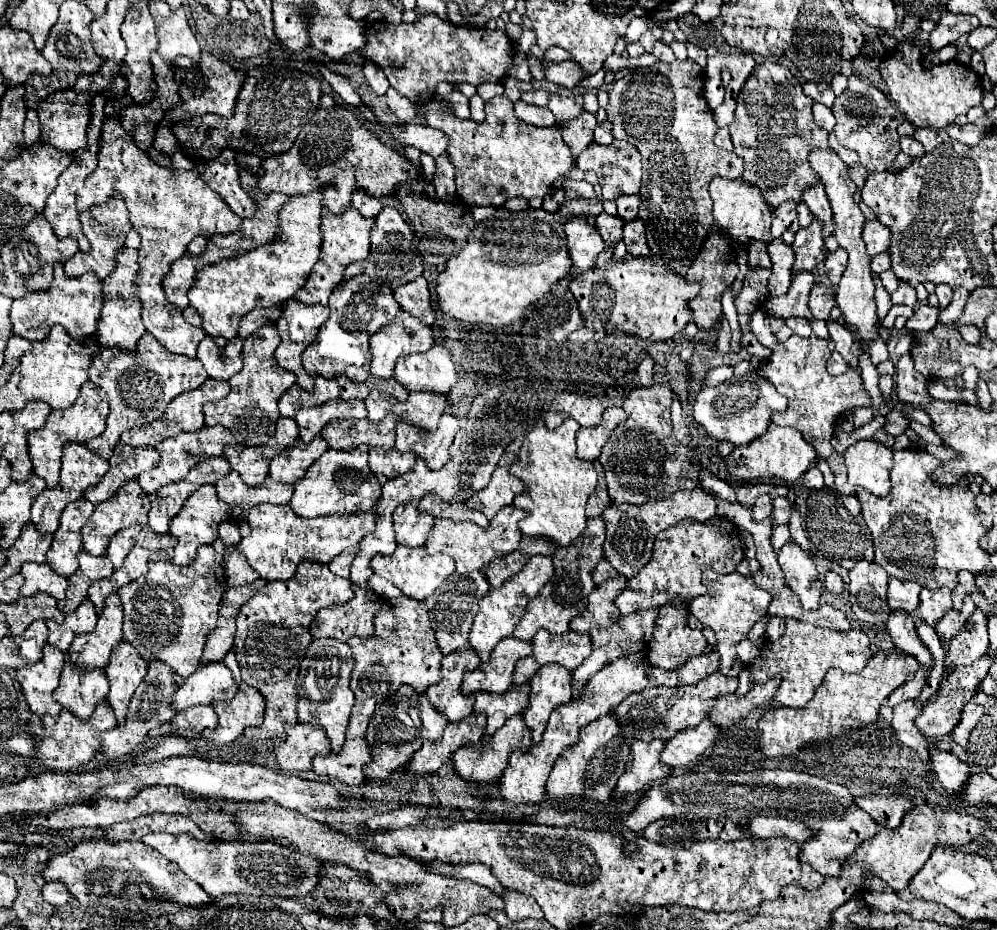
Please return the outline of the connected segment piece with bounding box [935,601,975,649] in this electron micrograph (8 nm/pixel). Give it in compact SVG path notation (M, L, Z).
M965 601L961 611L949 609L949 611L945 613L945 617L941 617L941 619L937 621L935 631L937 631L937 635L939 635L939 639L941 639L941 643L943 643L945 649L947 649L947 645L949 645L949 639L963 627L963 623L967 621L967 617L969 617L973 611L975 611L975 603L973 603L973 601Z

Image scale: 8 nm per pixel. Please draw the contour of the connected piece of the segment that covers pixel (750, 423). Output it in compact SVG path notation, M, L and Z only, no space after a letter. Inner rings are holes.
M749 371L743 377L731 377L717 387L703 387L695 399L693 415L695 421L705 427L705 431L717 441L731 441L735 445L741 445L753 441L755 437L759 437L759 433L765 433L767 425L771 423L771 415L785 409L787 397L779 395L775 387L757 371Z

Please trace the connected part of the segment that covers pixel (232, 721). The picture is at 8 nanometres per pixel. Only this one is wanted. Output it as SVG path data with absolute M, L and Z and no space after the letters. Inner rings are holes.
M239 683L239 691L231 701L215 701L219 725L203 731L203 737L215 745L227 745L241 737L245 727L259 727L263 723L265 697L255 687Z

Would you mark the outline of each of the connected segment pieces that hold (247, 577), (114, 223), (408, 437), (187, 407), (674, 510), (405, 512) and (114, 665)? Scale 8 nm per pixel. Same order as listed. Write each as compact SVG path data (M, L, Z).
M231 553L225 559L223 567L225 567L225 577L229 585L251 585L253 581L259 579L259 573L239 553Z
M113 195L105 203L93 205L85 213L79 213L79 221L83 225L85 237L91 243L91 251L87 251L87 253L79 251L77 255L67 259L65 265L63 265L65 273L69 277L79 277L85 271L95 271L99 275L99 279L105 279L113 271L113 267L115 267L115 253L117 253L117 249L123 247L127 233L133 229L131 221L129 221L129 209L125 205L125 199L121 195Z
M443 413L439 421L439 429L435 433L417 429L407 421L399 421L395 427L397 451L413 451L423 457L429 469L441 469L449 461L449 447L453 445L455 433L461 429L461 419L457 415Z
M207 379L199 389L195 391L189 391L189 393L183 393L179 397L175 397L169 405L167 405L167 411L163 413L163 417L155 419L153 423L149 425L143 425L143 427L133 427L129 431L125 431L121 435L121 441L127 443L127 445L133 445L133 447L141 447L141 445L149 445L149 447L155 447L161 439L167 439L167 437L175 437L177 433L183 433L183 431L197 431L205 425L205 415L203 415L203 405L209 403L209 401L217 401L217 399L223 399L229 395L229 383L227 381L217 381L217 379Z
M695 487L691 491L677 491L667 501L655 499L655 501L647 501L643 505L627 505L627 503L615 505L615 503L611 503L601 515L601 519L605 521L605 527L607 527L607 539L603 545L605 557L611 561L611 565L621 575L633 577L651 559L655 535L685 517L691 517L697 521L709 521L709 519L717 517L717 499L711 493L703 491L701 487Z
M399 505L395 509L395 537L403 545L423 545L429 529L433 527L433 517L429 513L419 511L413 505Z
M119 641L113 647L111 661L105 673L111 685L109 703L121 725L121 721L125 721L125 715L127 715L129 699L133 697L133 691L137 689L137 685L147 673L147 661L137 653L133 645L129 645L129 641Z

